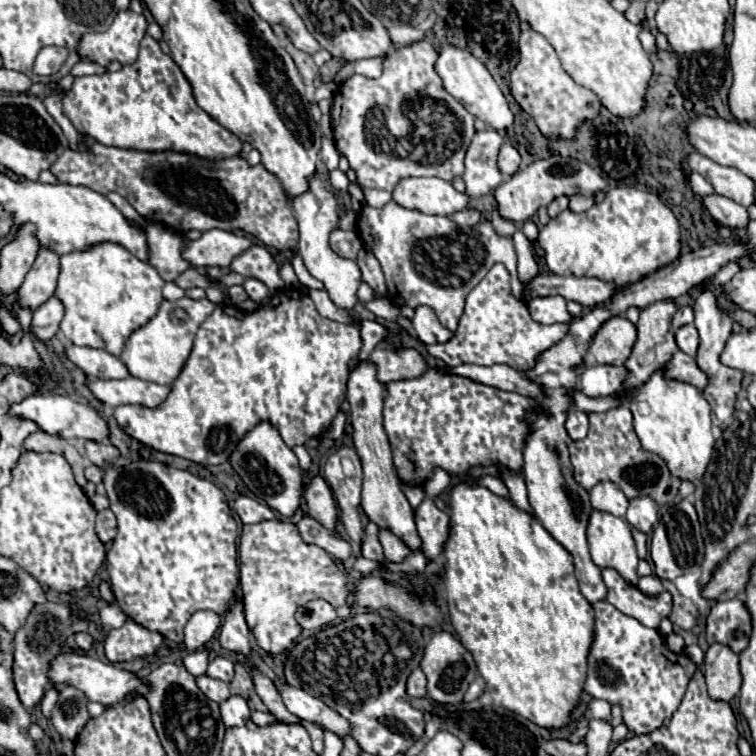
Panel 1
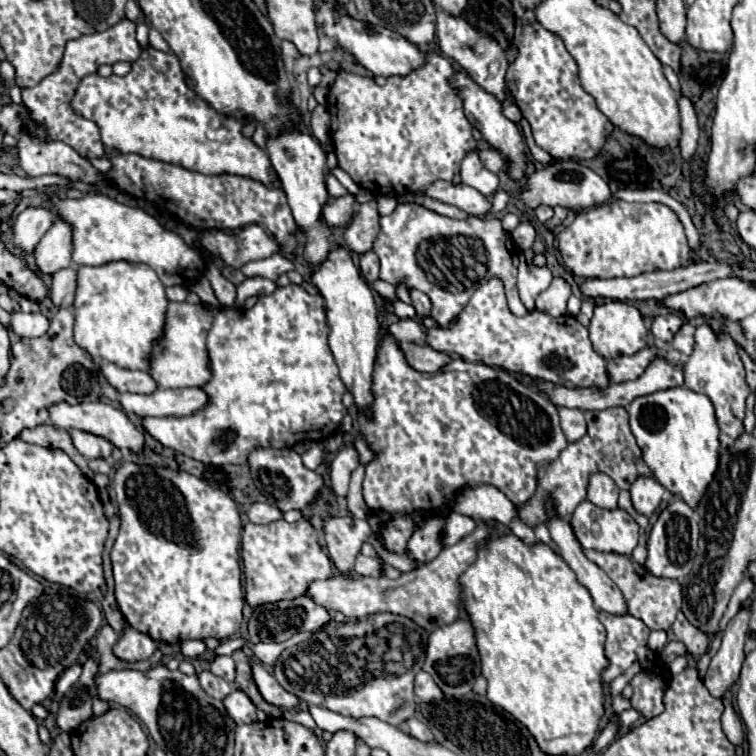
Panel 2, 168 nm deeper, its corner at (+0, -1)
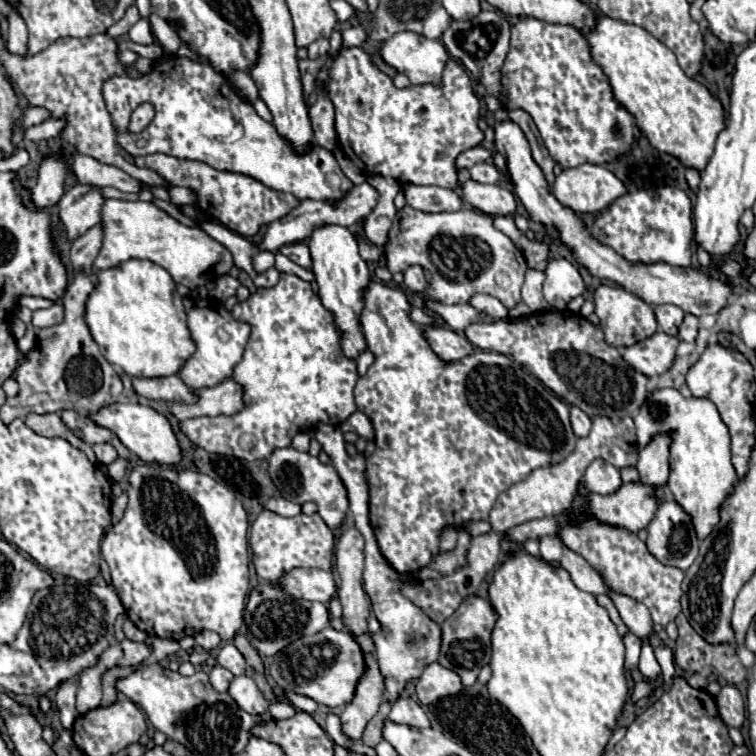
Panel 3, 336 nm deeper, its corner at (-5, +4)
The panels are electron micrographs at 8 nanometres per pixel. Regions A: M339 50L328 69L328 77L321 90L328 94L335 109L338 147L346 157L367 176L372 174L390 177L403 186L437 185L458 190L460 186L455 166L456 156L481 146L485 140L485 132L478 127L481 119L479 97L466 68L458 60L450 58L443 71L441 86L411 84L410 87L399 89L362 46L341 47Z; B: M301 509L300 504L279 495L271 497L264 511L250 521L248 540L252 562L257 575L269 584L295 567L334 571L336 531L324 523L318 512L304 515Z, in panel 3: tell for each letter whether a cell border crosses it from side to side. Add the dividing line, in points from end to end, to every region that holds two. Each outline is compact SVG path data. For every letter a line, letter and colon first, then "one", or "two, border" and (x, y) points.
A: one
B: two, border (265, 509), (267, 508), (284, 516), (294, 516), (300, 513)

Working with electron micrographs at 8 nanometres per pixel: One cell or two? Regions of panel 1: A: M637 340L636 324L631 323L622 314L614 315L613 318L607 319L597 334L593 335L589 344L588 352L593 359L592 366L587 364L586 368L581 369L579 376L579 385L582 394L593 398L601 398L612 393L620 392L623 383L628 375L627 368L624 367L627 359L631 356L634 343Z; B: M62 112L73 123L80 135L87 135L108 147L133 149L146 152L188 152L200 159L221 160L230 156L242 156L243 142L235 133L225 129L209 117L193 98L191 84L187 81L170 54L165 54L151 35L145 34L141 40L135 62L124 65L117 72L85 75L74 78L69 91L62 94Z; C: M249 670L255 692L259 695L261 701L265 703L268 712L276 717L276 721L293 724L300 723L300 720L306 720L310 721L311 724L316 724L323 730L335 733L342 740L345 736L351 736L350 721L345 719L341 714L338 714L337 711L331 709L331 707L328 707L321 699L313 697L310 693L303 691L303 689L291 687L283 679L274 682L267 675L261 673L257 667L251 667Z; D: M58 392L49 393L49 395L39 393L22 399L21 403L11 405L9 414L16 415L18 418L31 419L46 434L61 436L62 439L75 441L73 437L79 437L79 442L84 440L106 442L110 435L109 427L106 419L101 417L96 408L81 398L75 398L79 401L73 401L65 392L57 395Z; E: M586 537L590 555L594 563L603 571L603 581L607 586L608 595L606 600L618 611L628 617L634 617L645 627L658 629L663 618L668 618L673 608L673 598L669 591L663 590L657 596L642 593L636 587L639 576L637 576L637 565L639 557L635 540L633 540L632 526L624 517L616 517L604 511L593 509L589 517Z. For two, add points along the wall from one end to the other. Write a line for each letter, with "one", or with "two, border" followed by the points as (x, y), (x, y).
A: two, border (593, 362), (608, 364), (623, 365)
B: one
C: two, border (275, 682), (274, 685), (280, 694), (282, 703), (299, 720)
D: one
E: two, border (602, 570), (606, 566), (612, 567), (626, 581), (635, 585)

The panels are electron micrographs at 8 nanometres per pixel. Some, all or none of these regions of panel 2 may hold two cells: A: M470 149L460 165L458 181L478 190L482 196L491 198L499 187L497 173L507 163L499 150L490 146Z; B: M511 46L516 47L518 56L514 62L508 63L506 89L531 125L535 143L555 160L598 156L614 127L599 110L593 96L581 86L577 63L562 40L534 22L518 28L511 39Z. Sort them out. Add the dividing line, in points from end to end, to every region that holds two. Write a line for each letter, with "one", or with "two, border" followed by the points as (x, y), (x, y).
A: two, border (480, 148), (480, 161), (496, 174)
B: one

